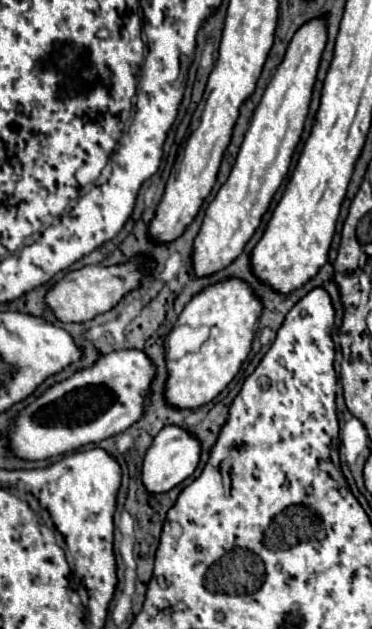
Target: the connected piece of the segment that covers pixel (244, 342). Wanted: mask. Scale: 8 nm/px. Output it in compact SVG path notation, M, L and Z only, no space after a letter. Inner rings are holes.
M227 278L223 282L211 284L191 298L191 302L179 314L177 326L189 324L197 328L205 324L211 328L211 336L197 354L187 354L179 360L167 362L169 380L165 396L169 404L177 404L177 408L199 408L211 402L237 376L251 350L261 310L261 298L241 278Z

